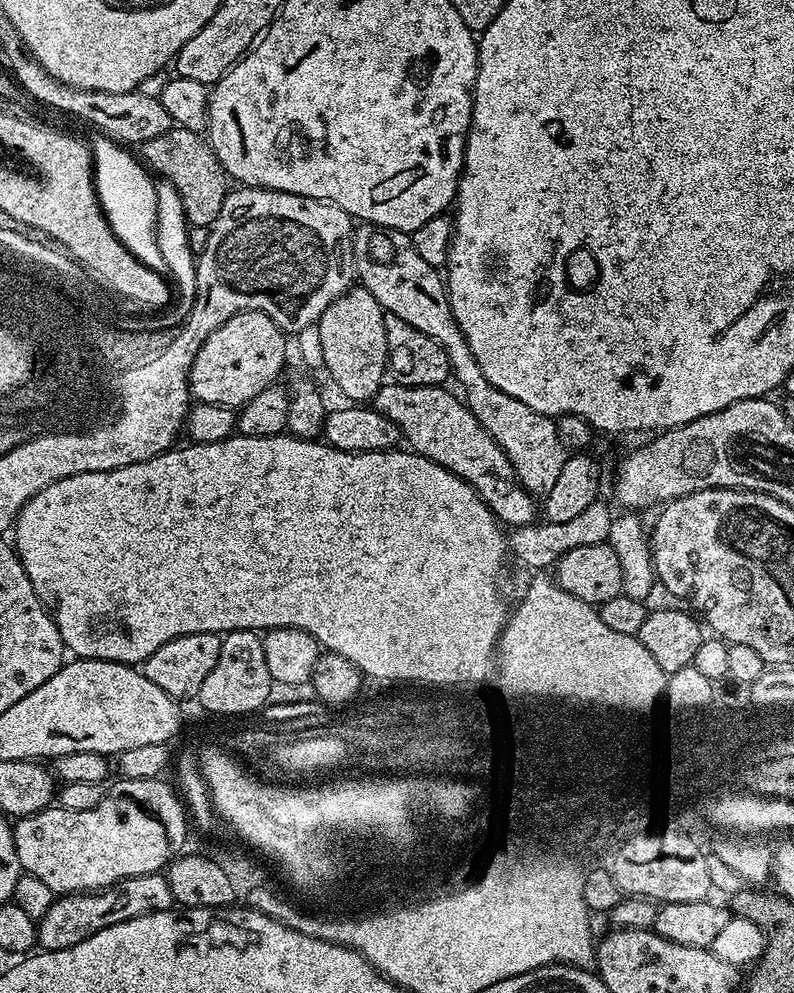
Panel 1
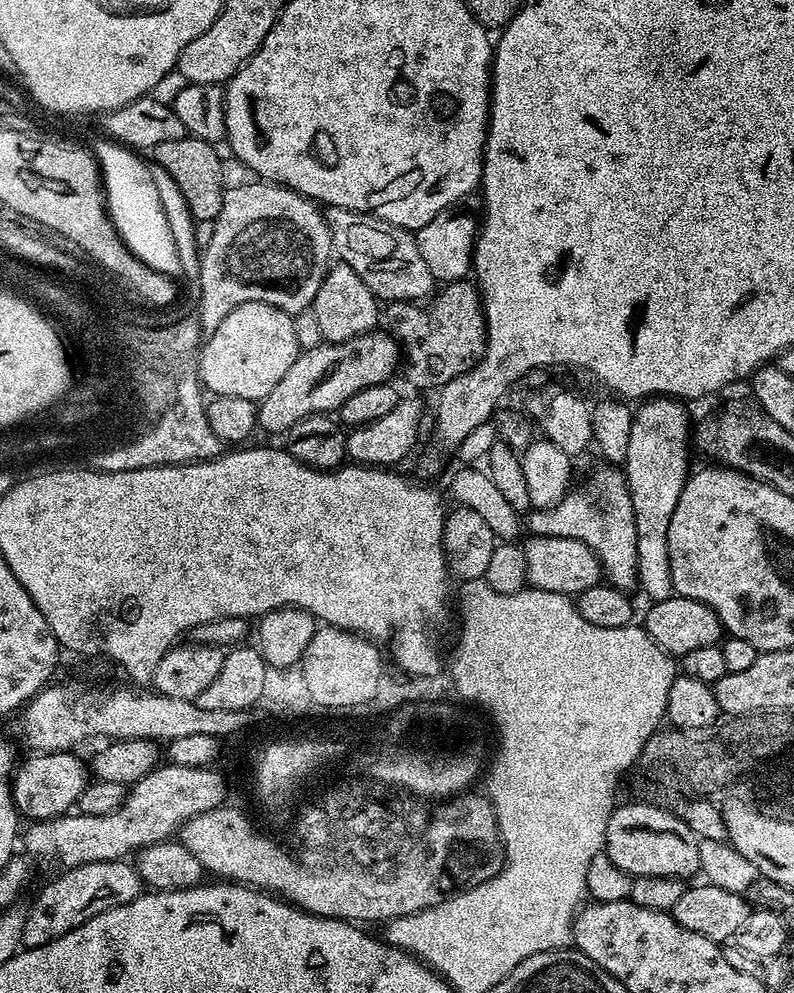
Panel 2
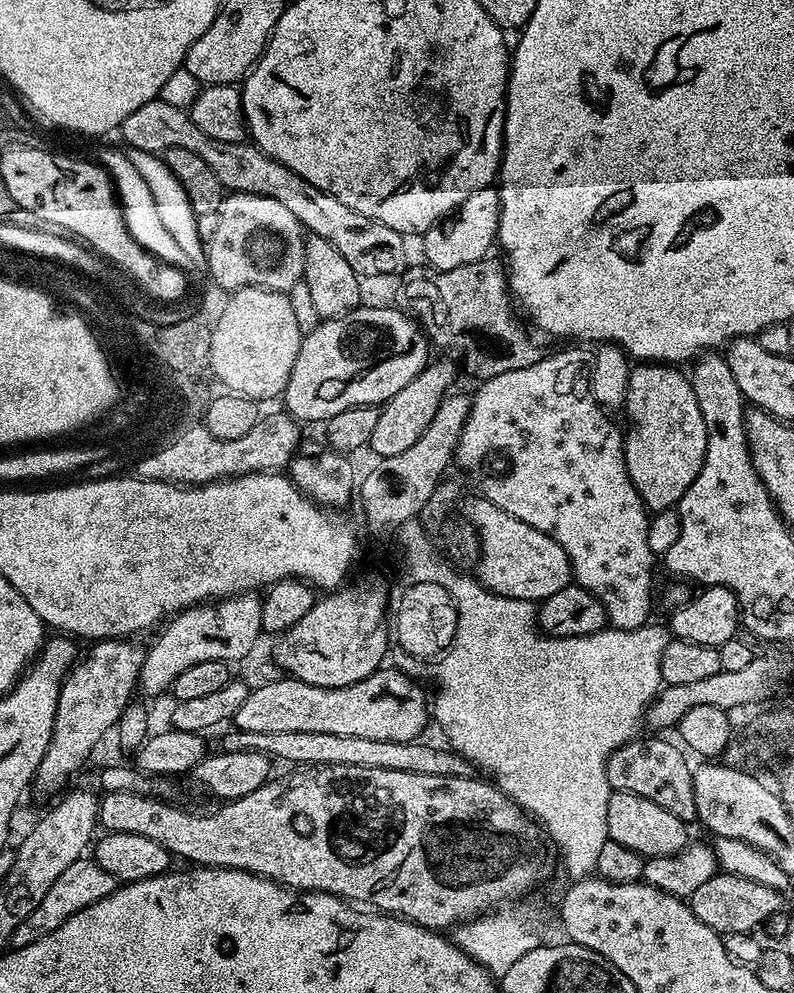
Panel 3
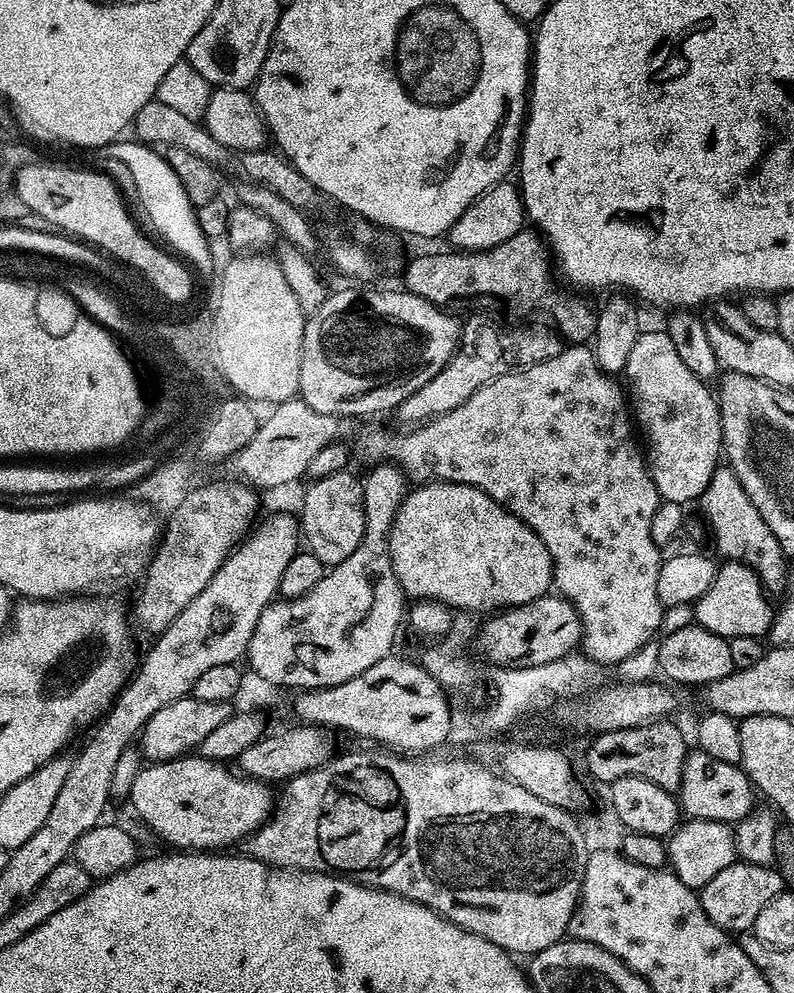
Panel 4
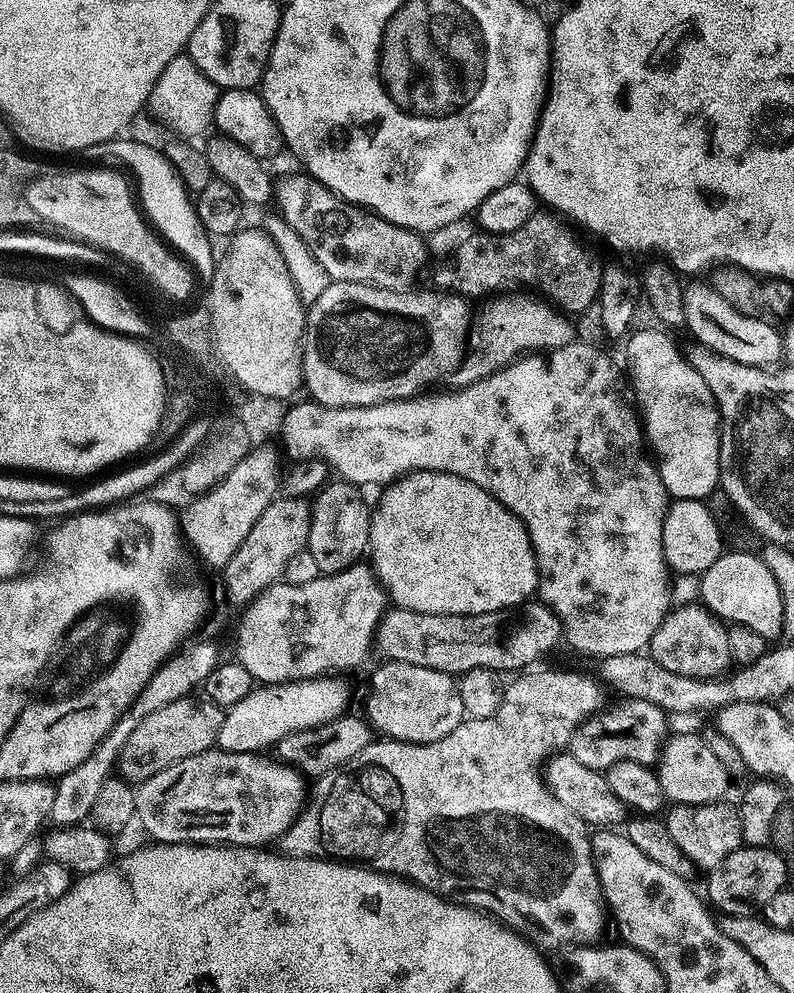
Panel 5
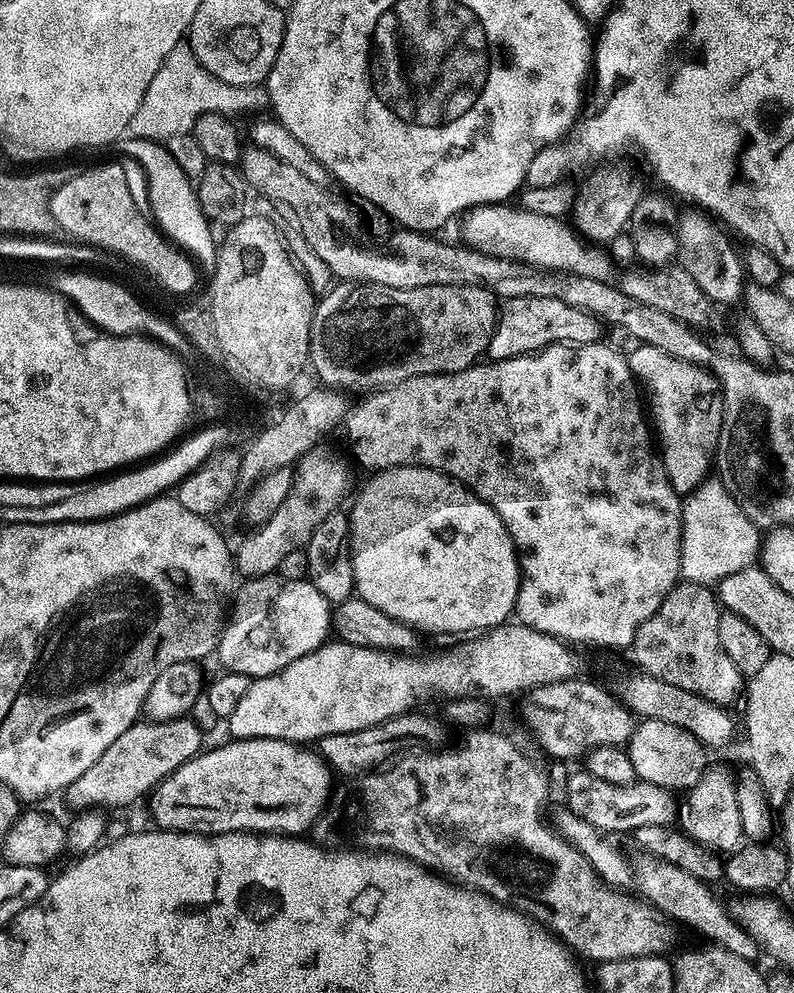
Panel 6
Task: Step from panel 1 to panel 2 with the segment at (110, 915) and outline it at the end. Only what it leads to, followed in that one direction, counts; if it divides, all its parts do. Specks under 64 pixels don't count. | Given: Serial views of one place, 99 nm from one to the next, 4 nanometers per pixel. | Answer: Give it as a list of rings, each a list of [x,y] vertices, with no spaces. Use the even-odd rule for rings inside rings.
[[[127,859],[107,860],[106,862],[86,862],[82,866],[74,868],[65,868],[59,873],[40,893],[36,896],[36,905],[31,905],[26,926],[24,927],[24,948],[37,948],[62,934],[74,931],[82,922],[102,914],[119,904],[130,902],[142,894],[142,885],[140,882],[140,873]]]

